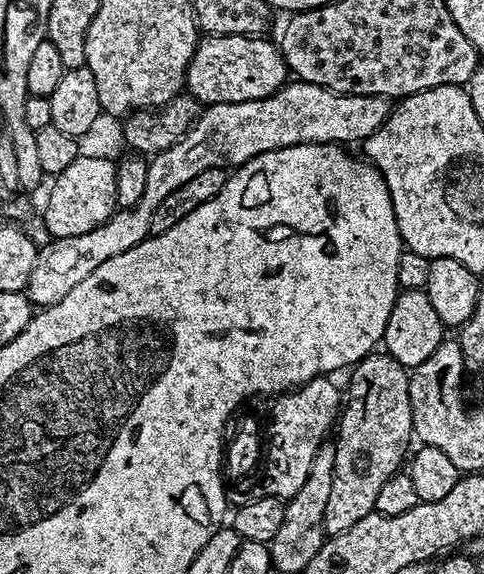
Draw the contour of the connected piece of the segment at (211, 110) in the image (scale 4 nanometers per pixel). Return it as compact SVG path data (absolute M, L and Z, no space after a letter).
M302 80L286 82L275 94L258 100L247 102L231 102L230 104L210 104L202 111L199 119L167 150L163 150L158 156L148 161L147 187L143 190L143 198L134 208L123 208L114 212L111 219L103 222L103 226L95 226L95 230L87 230L87 234L79 234L71 238L53 238L49 243L38 247L35 267L31 269L31 278L27 295L29 301L38 309L55 306L55 302L63 302L87 274L99 270L103 262L123 254L149 239L151 235L151 214L183 182L191 182L195 174L203 174L203 170L212 168L224 168L226 170L236 169L245 164L251 158L263 154L267 150L279 150L283 146L295 146L296 144L340 144L342 146L353 146L356 142L364 142L383 122L387 122L391 111L391 100L388 96L348 96L338 92L328 92L323 86L308 84Z

